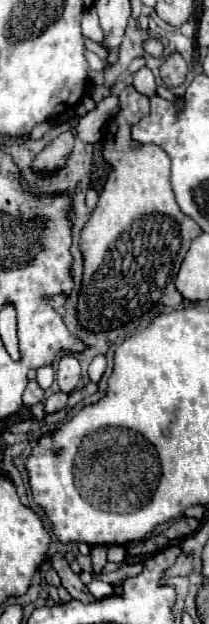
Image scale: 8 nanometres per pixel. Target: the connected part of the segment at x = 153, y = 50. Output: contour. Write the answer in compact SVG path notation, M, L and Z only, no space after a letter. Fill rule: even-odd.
M148 38L148 40L144 42L144 50L146 50L150 56L154 56L154 58L162 58L162 56L164 56L164 46L162 46L162 42L156 40L156 38Z

